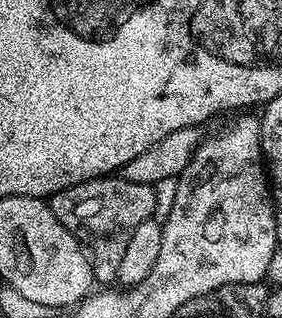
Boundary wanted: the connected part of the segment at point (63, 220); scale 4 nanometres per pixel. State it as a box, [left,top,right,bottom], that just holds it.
[48,176,157,284]

